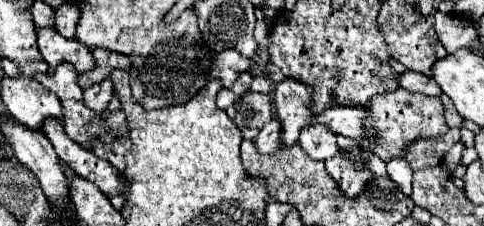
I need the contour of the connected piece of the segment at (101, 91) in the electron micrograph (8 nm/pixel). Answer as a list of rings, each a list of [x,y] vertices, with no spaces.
[[[106,78],[104,82],[86,88],[86,90],[84,90],[84,98],[86,98],[86,106],[90,106],[92,110],[96,110],[96,112],[106,110],[108,104],[110,104],[110,100],[114,98],[112,80]]]

